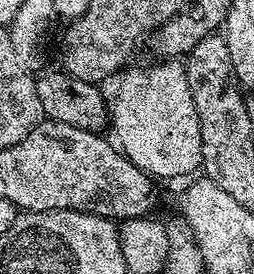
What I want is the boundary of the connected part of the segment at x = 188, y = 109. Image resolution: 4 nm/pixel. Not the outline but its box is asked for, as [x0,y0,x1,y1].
[111,61,201,180]

